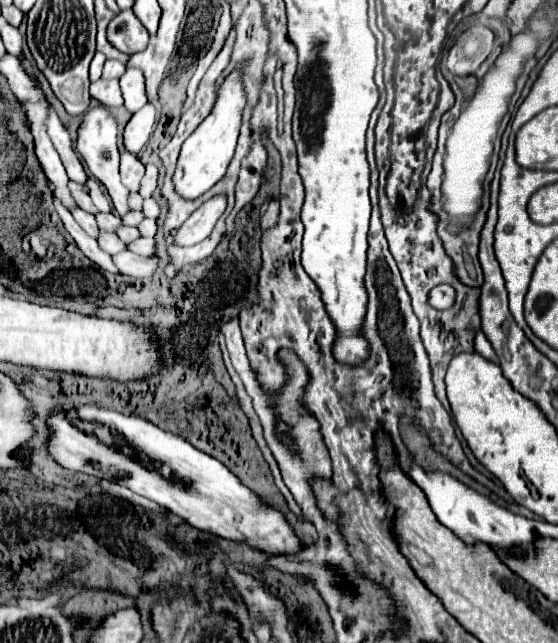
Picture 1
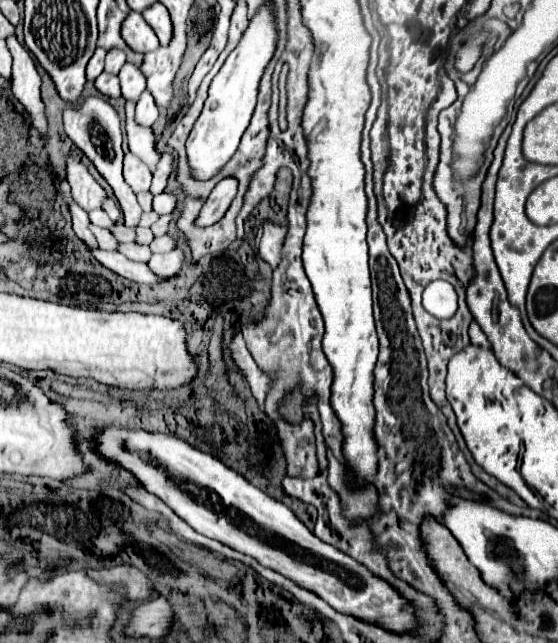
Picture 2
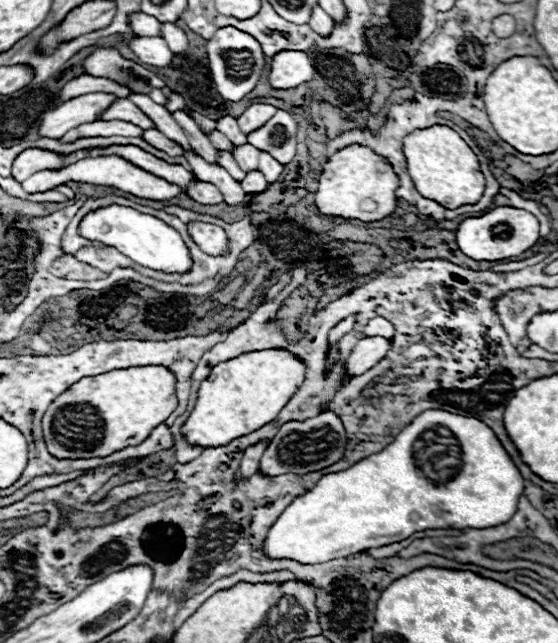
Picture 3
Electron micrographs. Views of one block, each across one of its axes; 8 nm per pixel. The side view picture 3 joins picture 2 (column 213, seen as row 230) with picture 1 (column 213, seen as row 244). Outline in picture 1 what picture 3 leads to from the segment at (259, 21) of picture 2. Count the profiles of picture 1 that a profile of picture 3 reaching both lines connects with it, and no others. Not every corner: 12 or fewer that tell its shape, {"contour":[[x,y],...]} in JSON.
{"contour":[[240,72],[182,144],[172,184],[196,200],[234,156],[244,104]]}

